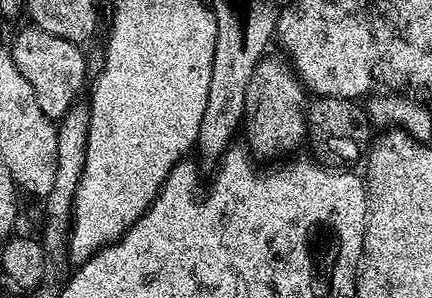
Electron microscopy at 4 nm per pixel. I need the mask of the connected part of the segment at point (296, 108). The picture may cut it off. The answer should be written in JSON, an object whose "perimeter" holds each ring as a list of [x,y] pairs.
{"perimeter":[[[266,54],[255,66],[251,82],[247,82],[247,102],[243,121],[244,143],[254,157],[269,160],[284,148],[293,148],[301,139],[306,139],[307,89],[301,77],[293,71],[292,64],[284,55]]]}

